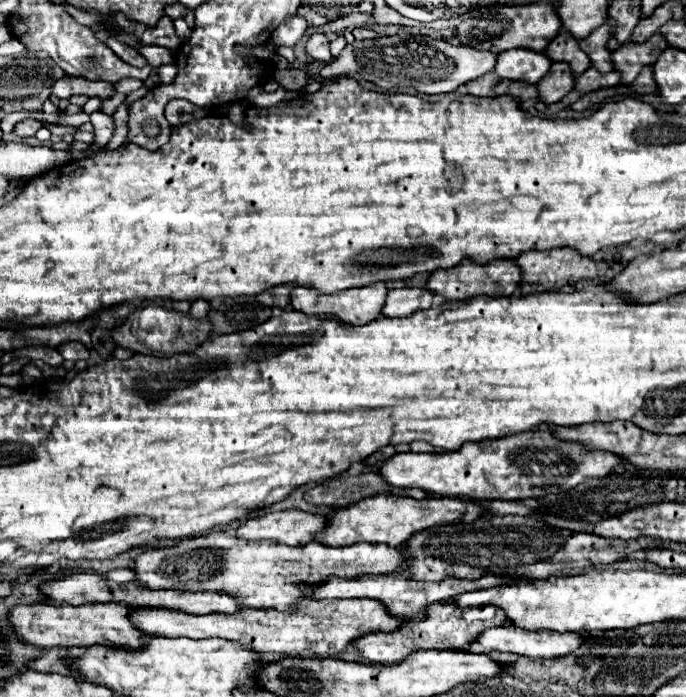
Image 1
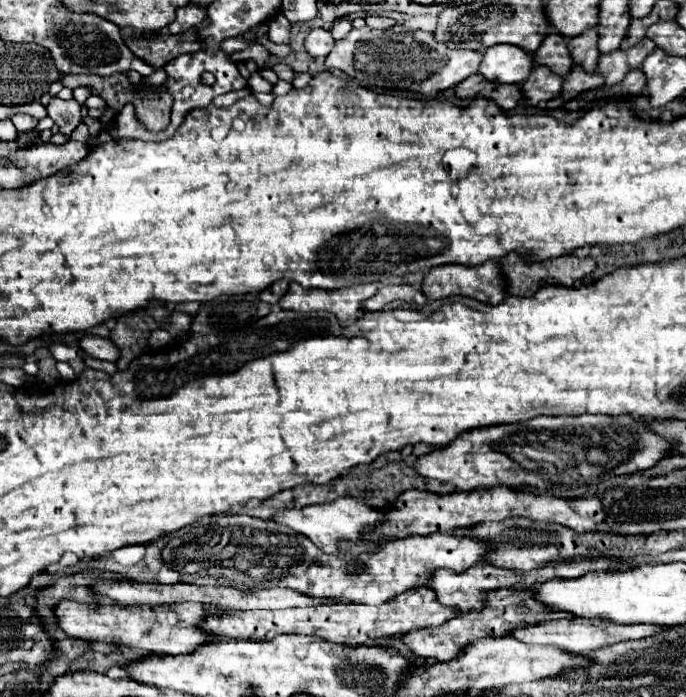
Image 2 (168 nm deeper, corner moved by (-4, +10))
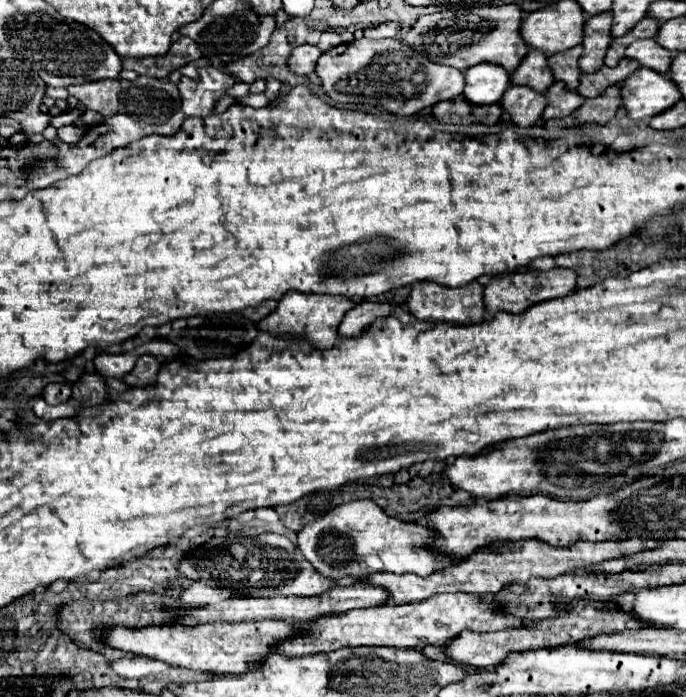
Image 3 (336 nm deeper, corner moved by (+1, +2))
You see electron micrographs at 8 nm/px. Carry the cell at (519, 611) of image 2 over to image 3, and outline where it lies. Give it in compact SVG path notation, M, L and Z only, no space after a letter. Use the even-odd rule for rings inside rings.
M581 602L581 604L573 604L571 612L567 614L561 614L549 620L531 622L525 628L509 628L509 630L489 632L489 634L477 634L477 632L465 630L461 636L457 636L451 642L451 646L447 646L447 654L461 666L487 668L487 666L497 666L497 662L501 662L501 658L505 658L505 654L511 654L511 652L579 644L585 638L593 638L597 634L615 634L619 630L639 630L639 628L649 628L649 624L641 622L639 618L633 618L633 614L623 614L623 612L613 612L613 610L601 612L593 608L589 602Z

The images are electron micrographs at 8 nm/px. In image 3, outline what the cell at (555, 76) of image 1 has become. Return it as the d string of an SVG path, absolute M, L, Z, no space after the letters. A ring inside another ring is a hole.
M509 86L499 106L507 112L509 120L517 126L533 126L541 120L545 108L545 96L527 86Z

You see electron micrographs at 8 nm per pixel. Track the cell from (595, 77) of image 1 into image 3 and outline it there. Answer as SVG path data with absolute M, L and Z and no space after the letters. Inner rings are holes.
M553 82L545 98L547 108L543 112L543 118L567 118L585 102L583 96L579 96L577 92L569 92L561 82Z

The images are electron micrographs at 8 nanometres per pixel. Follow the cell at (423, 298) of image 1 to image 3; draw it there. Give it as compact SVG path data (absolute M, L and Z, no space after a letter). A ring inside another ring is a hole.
M359 302L355 308L351 308L339 330L339 336L343 338L357 338L361 336L377 318L385 318L385 316L395 316L397 320L401 320L403 324L407 324L411 320L409 312L405 306L391 306L391 304L379 304L379 302Z

